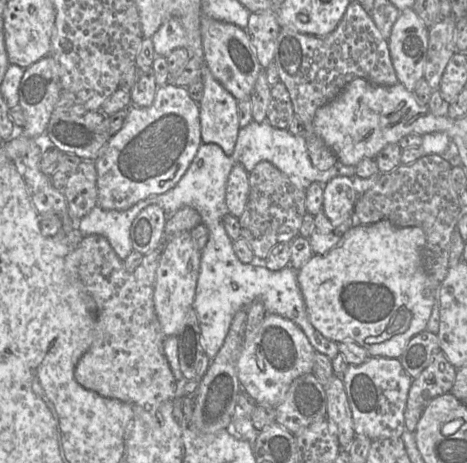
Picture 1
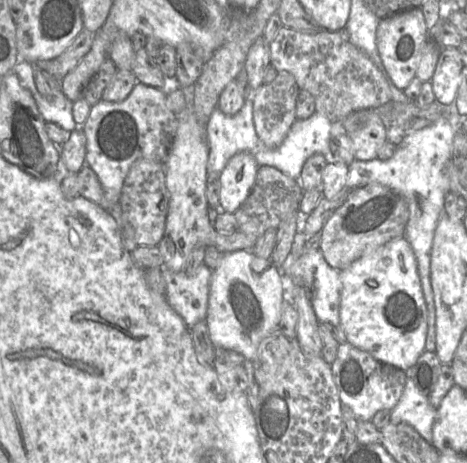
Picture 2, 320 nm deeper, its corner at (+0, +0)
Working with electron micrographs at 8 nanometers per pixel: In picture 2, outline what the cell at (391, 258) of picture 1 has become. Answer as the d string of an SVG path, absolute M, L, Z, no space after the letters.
M405 236L394 238L340 271L342 283L339 329L343 340L370 353L376 360L407 371L425 351L428 330L427 307L415 254Z

